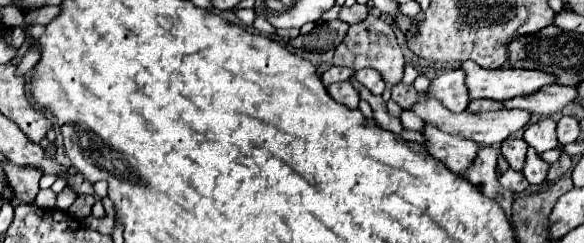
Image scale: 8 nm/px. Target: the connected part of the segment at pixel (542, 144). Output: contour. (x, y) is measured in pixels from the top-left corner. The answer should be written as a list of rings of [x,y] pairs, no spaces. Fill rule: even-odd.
[[[541,118],[537,120],[535,124],[531,124],[525,134],[523,134],[523,140],[535,148],[539,154],[545,152],[545,150],[551,150],[551,148],[557,148],[559,142],[555,138],[555,122],[549,120],[549,118]]]

